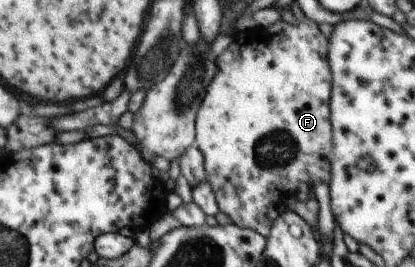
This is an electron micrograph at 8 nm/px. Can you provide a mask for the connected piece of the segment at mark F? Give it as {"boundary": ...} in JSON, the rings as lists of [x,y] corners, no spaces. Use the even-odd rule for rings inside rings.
{"boundary":[[[307,18],[298,21],[295,25],[278,19],[268,27],[235,31],[231,38],[230,45],[215,57],[216,72],[215,75],[212,75],[211,84],[207,87],[207,92],[196,115],[195,147],[202,155],[205,181],[214,193],[217,209],[226,214],[232,224],[240,228],[250,228],[258,232],[259,235],[268,236],[272,222],[266,219],[266,215],[264,215],[266,209],[282,205],[280,201],[288,199],[290,197],[288,193],[294,193],[300,183],[320,181],[327,184],[330,179],[332,141],[330,141],[330,123],[328,123],[328,95],[330,95],[330,71],[328,71],[328,63],[326,63],[328,43],[326,43],[326,37],[318,31],[316,23]]]}

